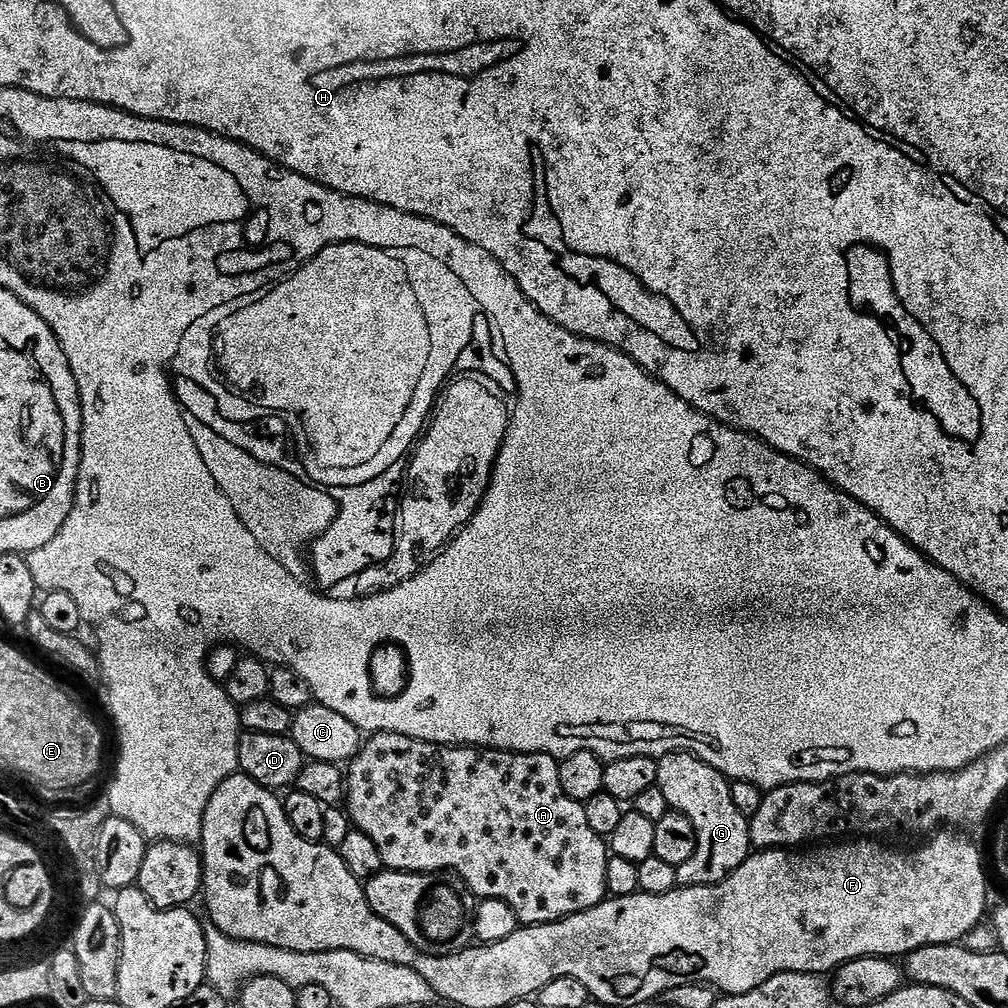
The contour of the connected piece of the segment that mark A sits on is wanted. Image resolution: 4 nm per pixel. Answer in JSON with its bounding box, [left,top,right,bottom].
[346,732,610,925]

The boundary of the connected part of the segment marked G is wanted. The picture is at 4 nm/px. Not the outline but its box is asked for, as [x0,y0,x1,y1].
[656,752,754,888]

